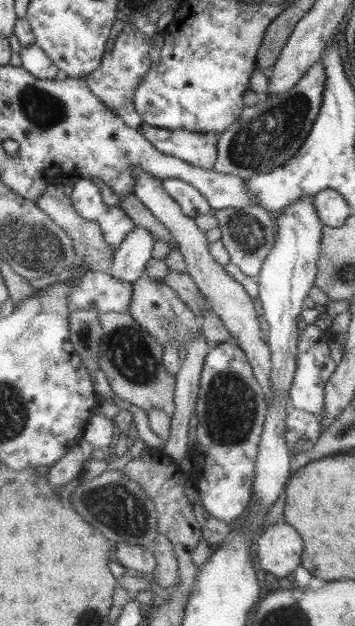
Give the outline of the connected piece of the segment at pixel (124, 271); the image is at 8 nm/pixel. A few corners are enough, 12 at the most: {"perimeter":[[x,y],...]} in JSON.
{"perimeter":[[135,227],[105,265],[128,283],[145,276],[156,238]]}

